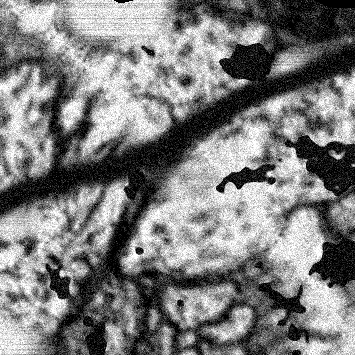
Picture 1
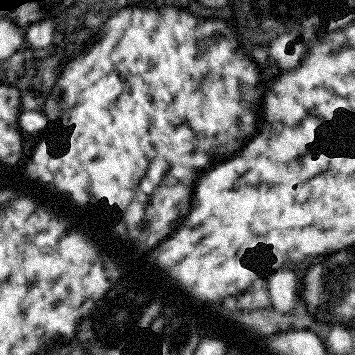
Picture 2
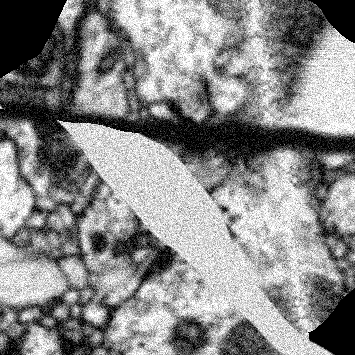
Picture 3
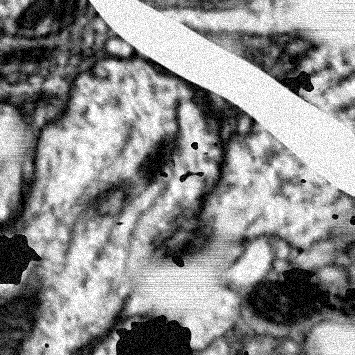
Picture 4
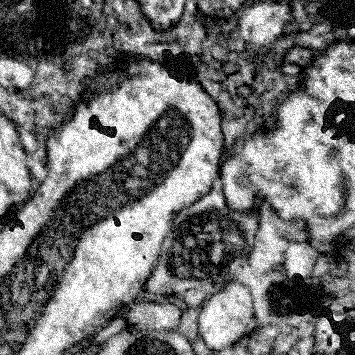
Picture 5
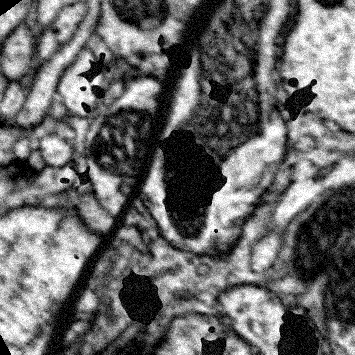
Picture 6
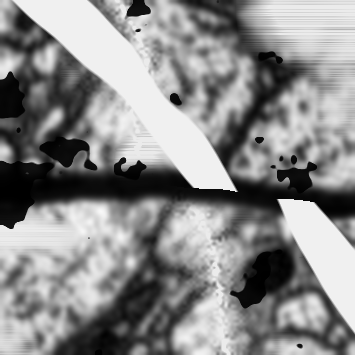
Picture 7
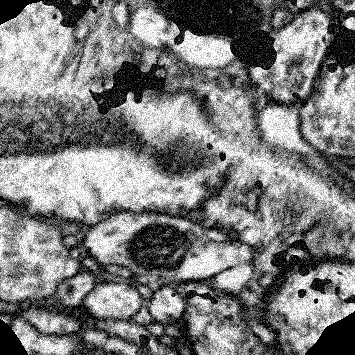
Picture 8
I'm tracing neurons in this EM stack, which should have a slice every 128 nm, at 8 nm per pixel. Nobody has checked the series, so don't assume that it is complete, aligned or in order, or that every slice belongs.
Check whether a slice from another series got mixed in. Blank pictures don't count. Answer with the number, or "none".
3

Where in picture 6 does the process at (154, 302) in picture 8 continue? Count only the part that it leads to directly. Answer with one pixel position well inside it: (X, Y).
(54, 151)

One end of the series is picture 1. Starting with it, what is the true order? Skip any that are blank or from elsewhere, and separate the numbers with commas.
1, 2, 7, 4, 5, 6, 8

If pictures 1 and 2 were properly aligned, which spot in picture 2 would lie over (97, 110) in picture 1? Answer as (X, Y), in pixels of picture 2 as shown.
(55, 112)

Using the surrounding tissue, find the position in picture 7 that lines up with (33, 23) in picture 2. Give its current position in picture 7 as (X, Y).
(35, 42)

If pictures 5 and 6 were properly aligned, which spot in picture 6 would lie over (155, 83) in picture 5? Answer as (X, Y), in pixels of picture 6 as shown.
(221, 249)

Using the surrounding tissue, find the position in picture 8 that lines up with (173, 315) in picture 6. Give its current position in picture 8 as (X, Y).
(305, 136)

